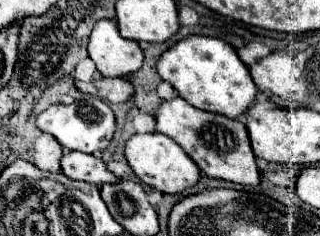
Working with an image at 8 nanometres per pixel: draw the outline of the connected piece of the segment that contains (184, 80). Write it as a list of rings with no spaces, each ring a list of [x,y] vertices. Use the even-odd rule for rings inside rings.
[[[190,35],[184,41],[178,41],[160,57],[158,73],[190,105],[230,119],[244,115],[258,95],[258,87],[252,81],[248,67],[240,61],[236,49],[218,37]]]

